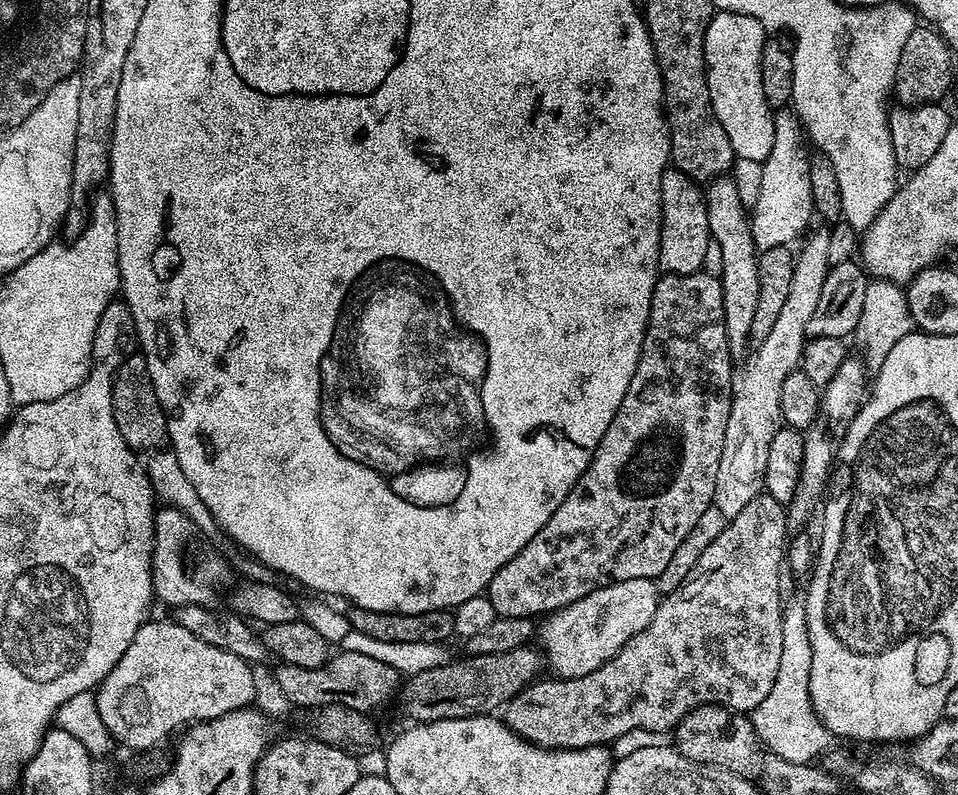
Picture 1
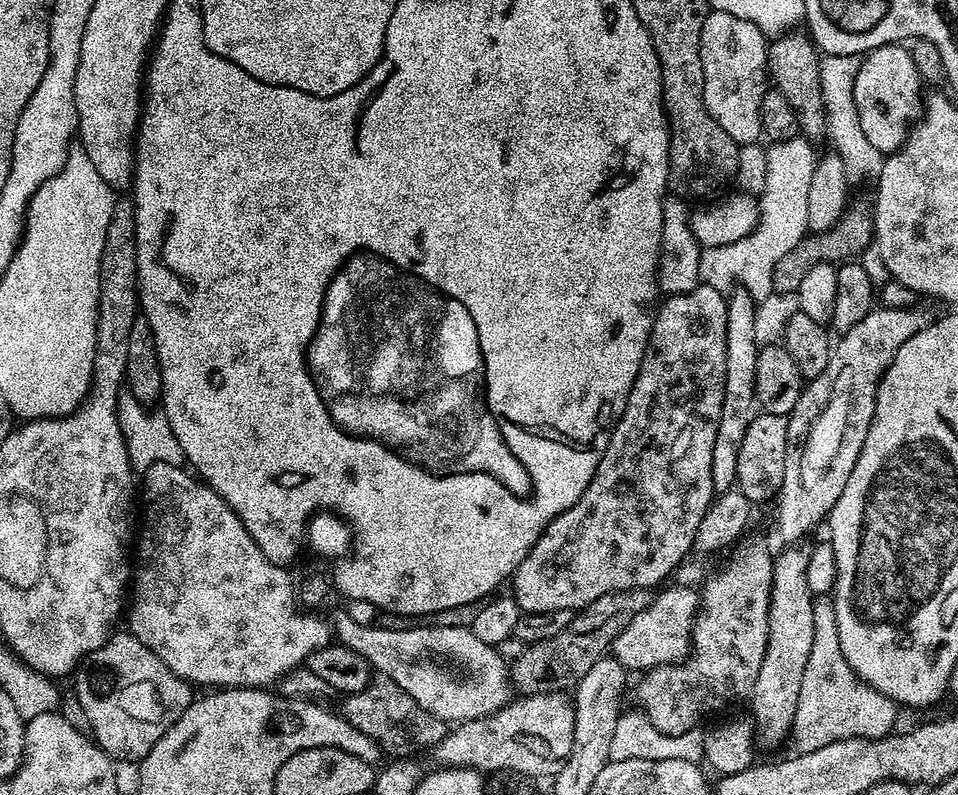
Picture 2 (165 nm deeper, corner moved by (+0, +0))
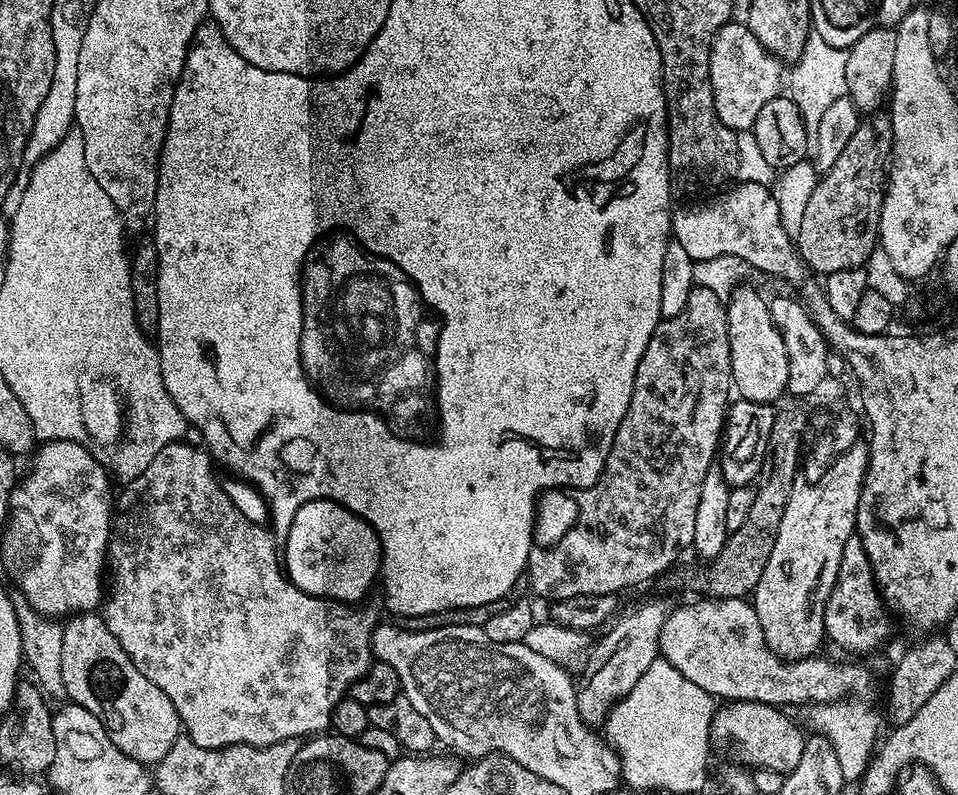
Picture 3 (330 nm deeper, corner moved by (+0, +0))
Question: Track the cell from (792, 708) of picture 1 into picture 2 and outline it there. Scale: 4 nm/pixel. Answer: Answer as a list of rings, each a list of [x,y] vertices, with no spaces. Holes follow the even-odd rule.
[[[817,595],[812,605],[814,646],[810,646],[810,658],[802,674],[802,690],[798,690],[798,710],[794,710],[791,739],[796,739],[800,752],[809,752],[830,746],[830,742],[848,740],[851,736],[877,740],[879,736],[889,735],[897,727],[896,701],[864,683],[846,662],[842,642],[838,642],[838,626],[831,599],[827,595]]]

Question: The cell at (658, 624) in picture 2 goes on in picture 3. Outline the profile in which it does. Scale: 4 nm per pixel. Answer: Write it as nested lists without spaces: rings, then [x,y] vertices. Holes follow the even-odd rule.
[[[700,598],[697,604],[684,604],[681,608],[673,607],[660,631],[660,656],[678,674],[690,678],[694,686],[702,686],[706,694],[721,701],[749,700],[750,702],[768,703],[777,706],[786,704],[833,704],[845,698],[862,698],[872,688],[872,676],[866,669],[856,664],[831,664],[820,660],[819,655],[808,656],[804,660],[784,660],[770,650],[758,622],[758,614],[751,603],[744,598],[726,598],[714,600]]]

